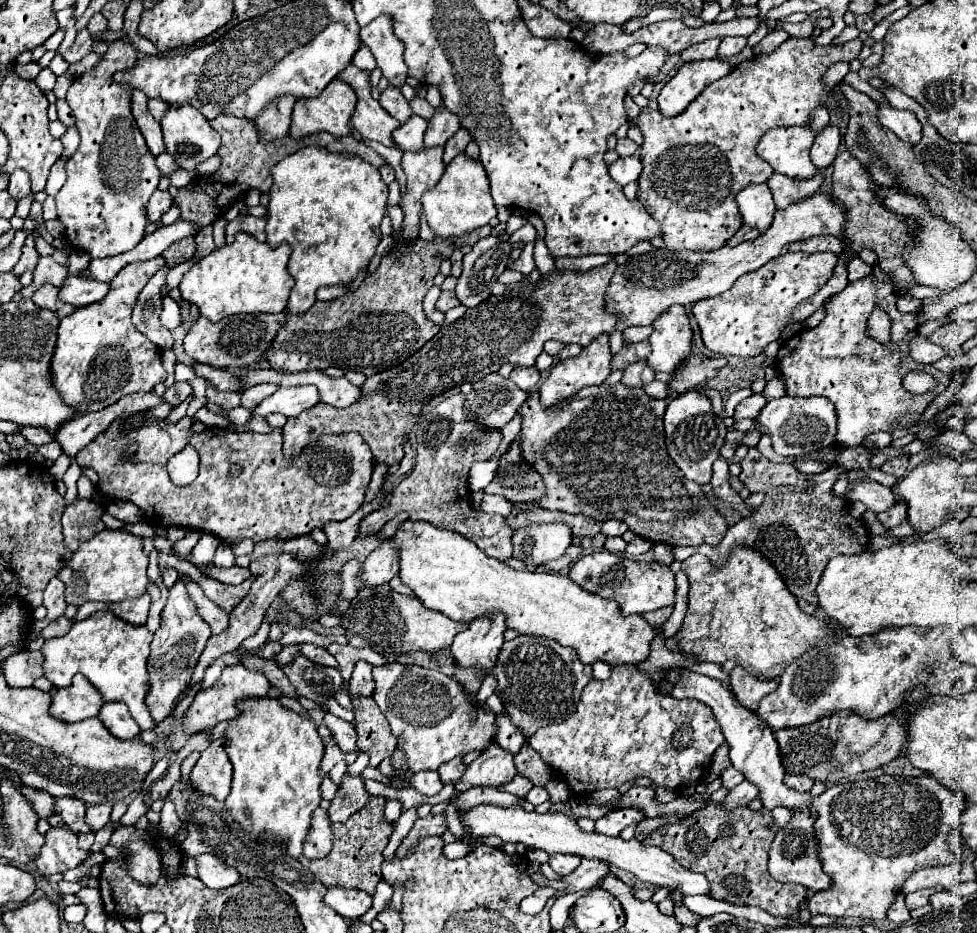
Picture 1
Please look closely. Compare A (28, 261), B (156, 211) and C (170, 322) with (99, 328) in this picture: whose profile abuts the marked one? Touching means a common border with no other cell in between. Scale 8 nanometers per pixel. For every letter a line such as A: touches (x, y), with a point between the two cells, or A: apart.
A: apart
B: apart
C: apart

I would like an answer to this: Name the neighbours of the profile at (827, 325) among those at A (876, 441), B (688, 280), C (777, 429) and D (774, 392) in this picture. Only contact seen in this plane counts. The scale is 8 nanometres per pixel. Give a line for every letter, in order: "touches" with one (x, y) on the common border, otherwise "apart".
A: touches (874, 433)
B: touches (859, 279)
C: touches (826, 399)
D: touches (784, 384)

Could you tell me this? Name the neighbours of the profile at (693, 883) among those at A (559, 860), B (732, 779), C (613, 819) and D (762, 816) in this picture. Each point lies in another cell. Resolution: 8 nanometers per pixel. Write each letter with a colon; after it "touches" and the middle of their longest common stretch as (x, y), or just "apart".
A: touches (566, 853)
B: apart
C: touches (604, 834)
D: touches (682, 865)

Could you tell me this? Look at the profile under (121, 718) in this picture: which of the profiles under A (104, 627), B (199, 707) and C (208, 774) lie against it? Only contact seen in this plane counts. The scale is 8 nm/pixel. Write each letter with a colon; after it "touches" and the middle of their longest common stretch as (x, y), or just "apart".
A: touches (128, 711)
B: apart
C: apart

